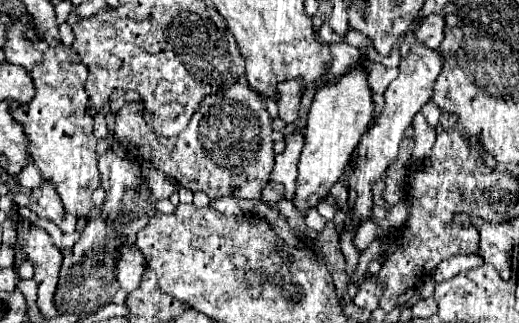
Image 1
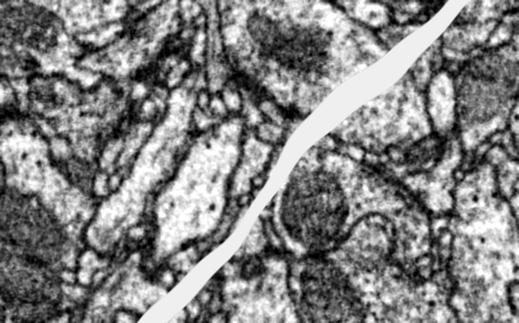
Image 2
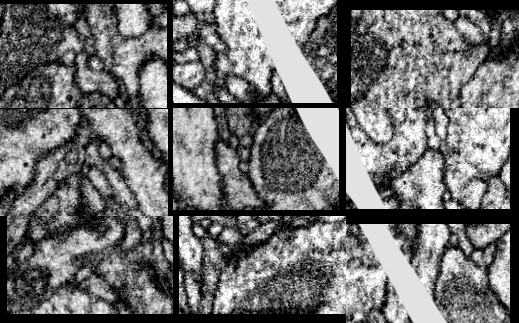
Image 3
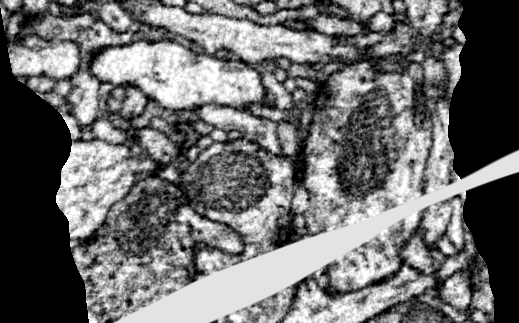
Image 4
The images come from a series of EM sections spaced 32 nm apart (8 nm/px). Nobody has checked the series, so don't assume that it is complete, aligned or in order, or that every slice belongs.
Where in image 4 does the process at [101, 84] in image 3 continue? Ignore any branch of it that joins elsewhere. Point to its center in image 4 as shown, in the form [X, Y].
[113, 13]

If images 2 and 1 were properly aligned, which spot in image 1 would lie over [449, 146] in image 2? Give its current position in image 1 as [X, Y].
[115, 223]

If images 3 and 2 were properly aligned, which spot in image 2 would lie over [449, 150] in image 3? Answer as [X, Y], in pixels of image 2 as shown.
[457, 223]

